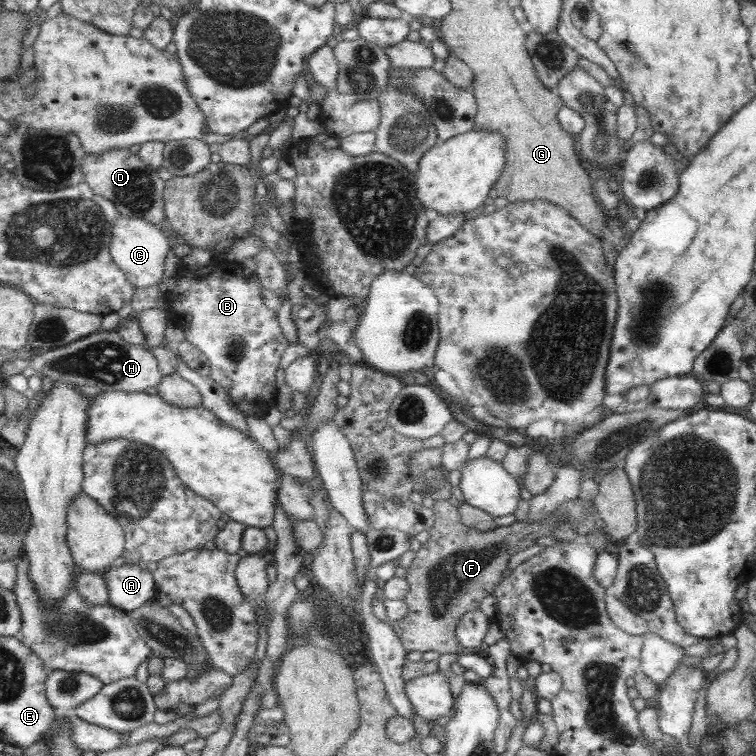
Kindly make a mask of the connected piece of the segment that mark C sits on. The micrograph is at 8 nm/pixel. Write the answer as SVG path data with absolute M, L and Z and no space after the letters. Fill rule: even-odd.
M120 215L114 222L112 233L112 258L128 276L129 283L137 289L157 286L165 274L165 262L172 249L169 239L163 234L163 228L159 229L157 224L142 218Z

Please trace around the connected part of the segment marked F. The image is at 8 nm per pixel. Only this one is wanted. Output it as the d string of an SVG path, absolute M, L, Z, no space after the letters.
M439 499L434 501L432 508L435 511L436 521L430 528L430 539L420 546L412 563L401 572L410 584L410 591L404 596L404 601L409 605L409 614L400 621L390 621L396 635L403 641L406 653L409 650L429 652L435 650L440 654L467 654L474 650L462 647L456 637L456 622L465 612L477 609L481 599L490 594L500 581L503 580L501 572L505 570L512 554L531 547L537 538L549 536L552 527L557 527L558 520L554 514L547 512L546 518L535 523L524 523L516 520L506 527L495 527L483 532L465 526L459 518L458 508L448 501Z

